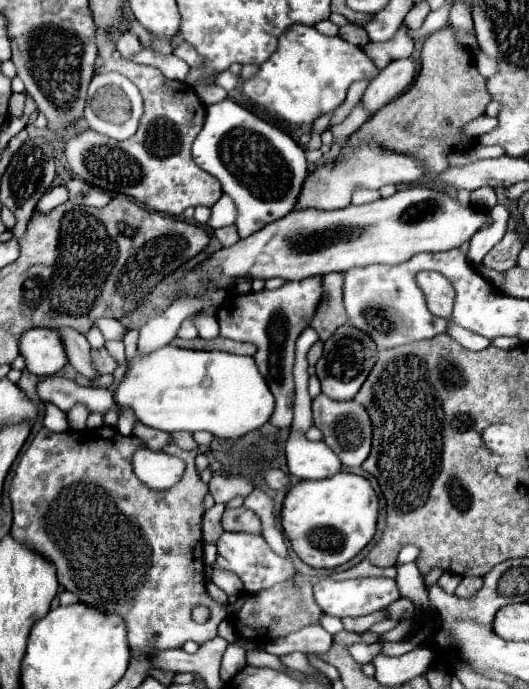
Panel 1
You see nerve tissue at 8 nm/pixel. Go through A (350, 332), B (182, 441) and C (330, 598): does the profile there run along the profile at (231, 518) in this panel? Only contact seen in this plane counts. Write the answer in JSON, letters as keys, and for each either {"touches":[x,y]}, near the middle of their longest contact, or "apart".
{"A":"apart","B":"apart","C":"apart"}

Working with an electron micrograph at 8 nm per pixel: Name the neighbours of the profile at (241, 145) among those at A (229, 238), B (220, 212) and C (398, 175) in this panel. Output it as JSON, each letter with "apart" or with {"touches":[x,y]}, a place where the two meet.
{"A":{"touches":[237,231]},"B":{"touches":[234,203]},"C":{"touches":[300,191]}}

